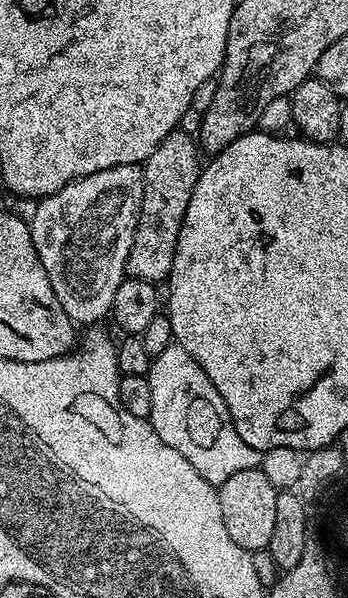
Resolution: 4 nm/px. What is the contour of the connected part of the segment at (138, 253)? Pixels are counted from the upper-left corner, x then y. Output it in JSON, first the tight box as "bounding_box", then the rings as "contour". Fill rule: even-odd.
{"bounding_box":[127,130,202,284],"contour":[[[182,130],[171,131],[164,140],[150,153],[142,166],[144,169],[144,200],[140,206],[140,216],[136,222],[134,241],[128,254],[127,274],[133,279],[141,279],[147,283],[163,284],[174,265],[174,249],[178,249],[178,233],[182,229],[182,221],[186,217],[186,205],[190,205],[190,193],[194,193],[194,185],[202,170],[201,148],[193,136]]]}

